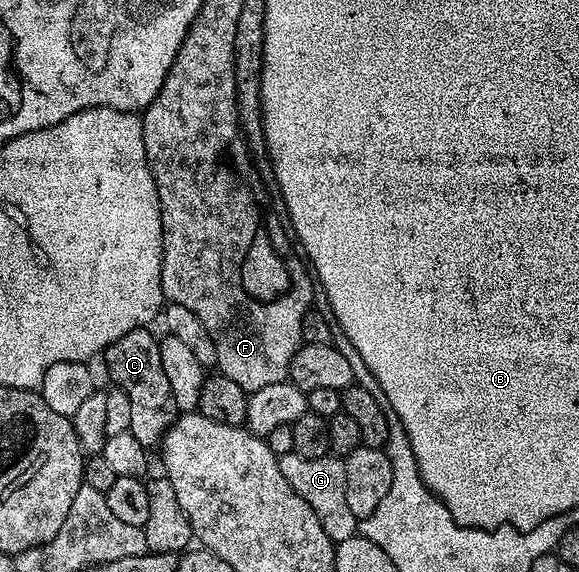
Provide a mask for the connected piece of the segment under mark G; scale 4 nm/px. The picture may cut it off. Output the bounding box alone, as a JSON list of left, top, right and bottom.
[278,451,359,542]

